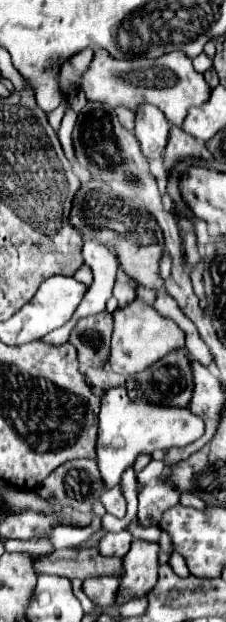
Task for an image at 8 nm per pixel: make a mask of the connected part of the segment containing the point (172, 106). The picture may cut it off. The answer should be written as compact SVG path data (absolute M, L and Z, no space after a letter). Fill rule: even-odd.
M96 49L94 57L88 65L88 69L82 73L80 87L86 93L88 101L106 103L110 107L126 107L132 113L136 113L142 105L150 103L156 105L166 119L180 127L186 111L190 107L200 107L210 97L210 87L204 81L204 75L194 71L192 59L186 57L186 53L164 53L158 59L146 59L140 57L138 61L126 61L126 59L114 59L106 49Z

